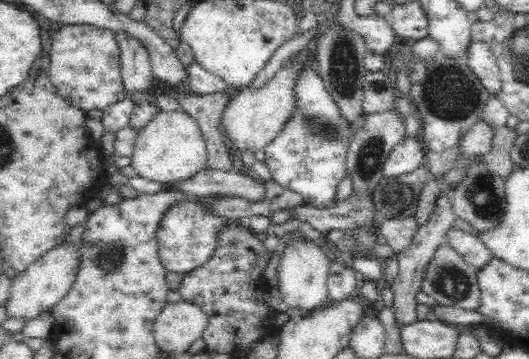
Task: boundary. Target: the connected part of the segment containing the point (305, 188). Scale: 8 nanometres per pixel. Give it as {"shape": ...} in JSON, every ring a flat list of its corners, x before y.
{"shape":[[313,65,299,72,294,95,295,110,282,131,263,149,263,162,271,172,271,179,300,194,304,205,333,208,336,186,345,177,344,160,353,137,350,123,340,113]]}

